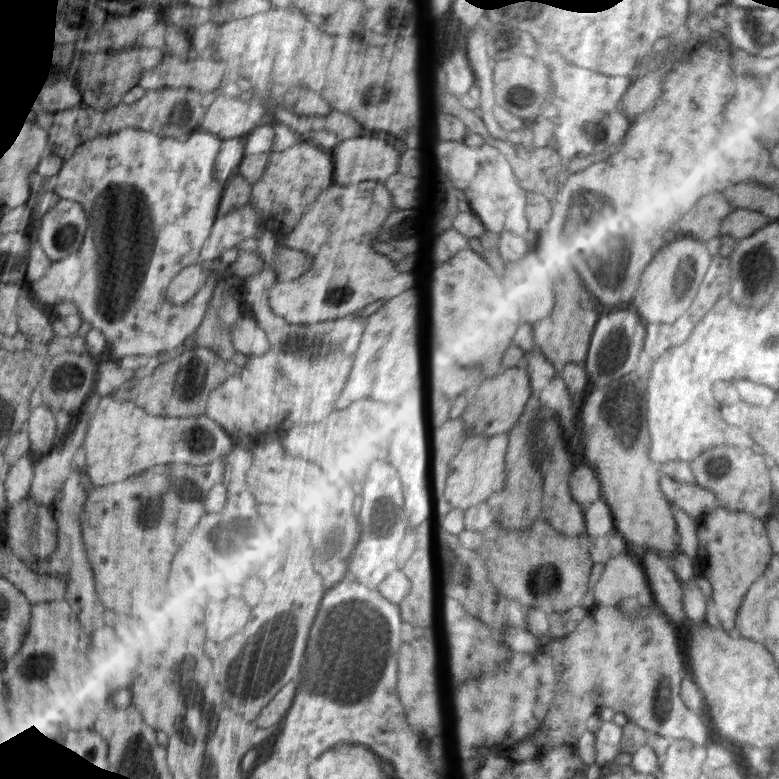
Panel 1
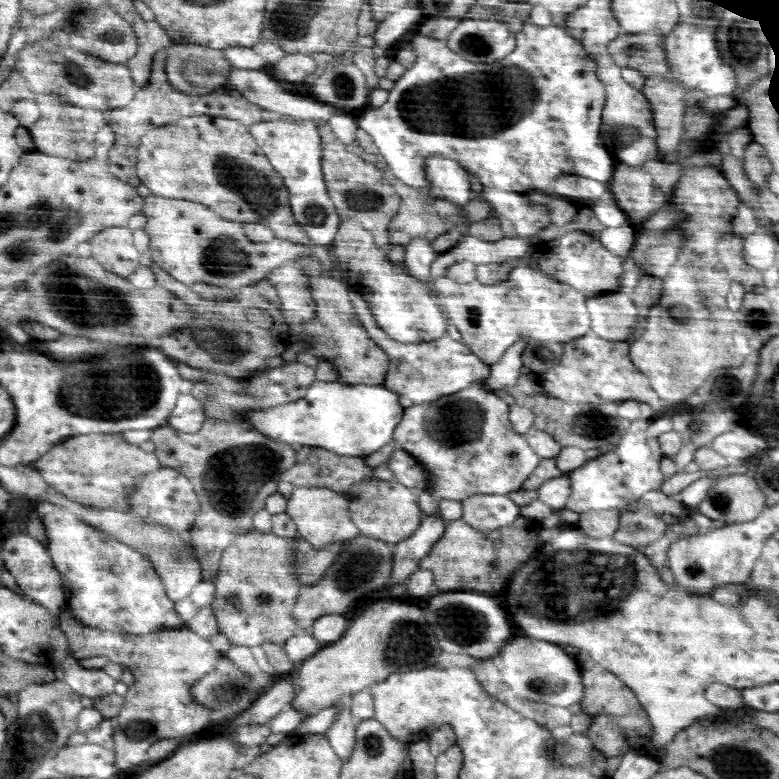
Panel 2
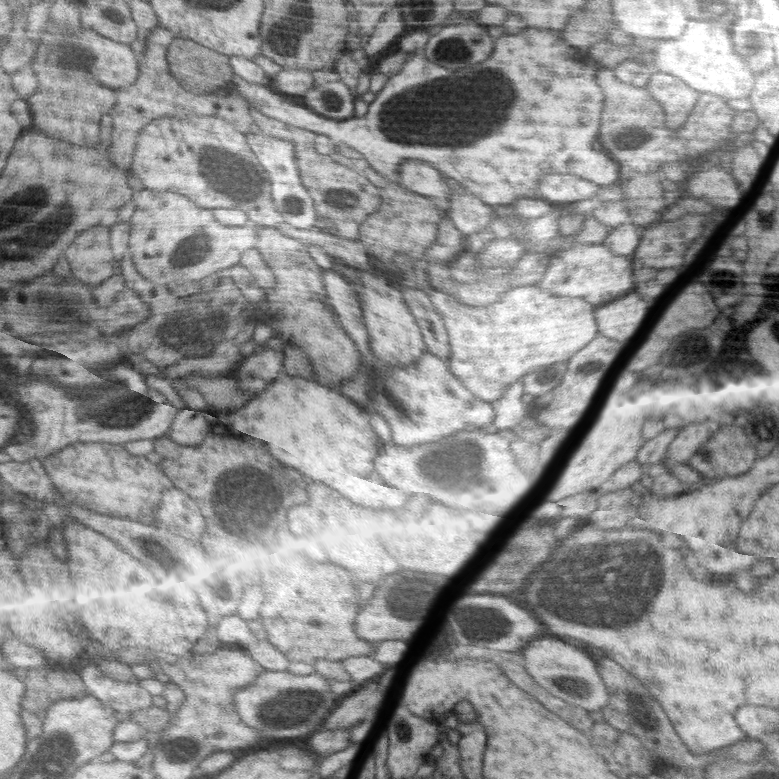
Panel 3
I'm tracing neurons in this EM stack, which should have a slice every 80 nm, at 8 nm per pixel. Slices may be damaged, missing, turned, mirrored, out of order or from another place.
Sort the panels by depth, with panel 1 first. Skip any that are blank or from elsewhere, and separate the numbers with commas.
1, 2, 3

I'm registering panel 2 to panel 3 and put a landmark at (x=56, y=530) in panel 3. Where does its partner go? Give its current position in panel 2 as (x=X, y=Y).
(x=45, y=526)

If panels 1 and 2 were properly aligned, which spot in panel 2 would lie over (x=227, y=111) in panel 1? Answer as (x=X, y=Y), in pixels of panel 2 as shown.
(x=634, y=181)

